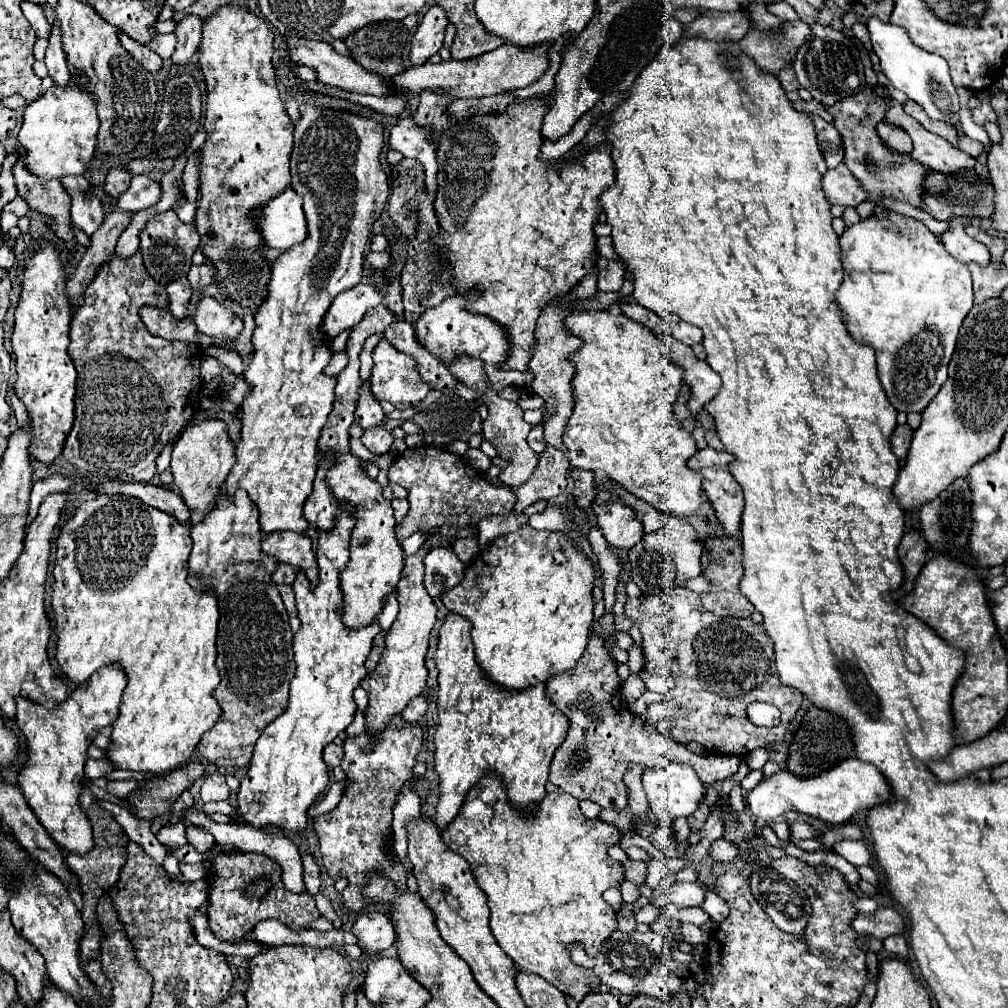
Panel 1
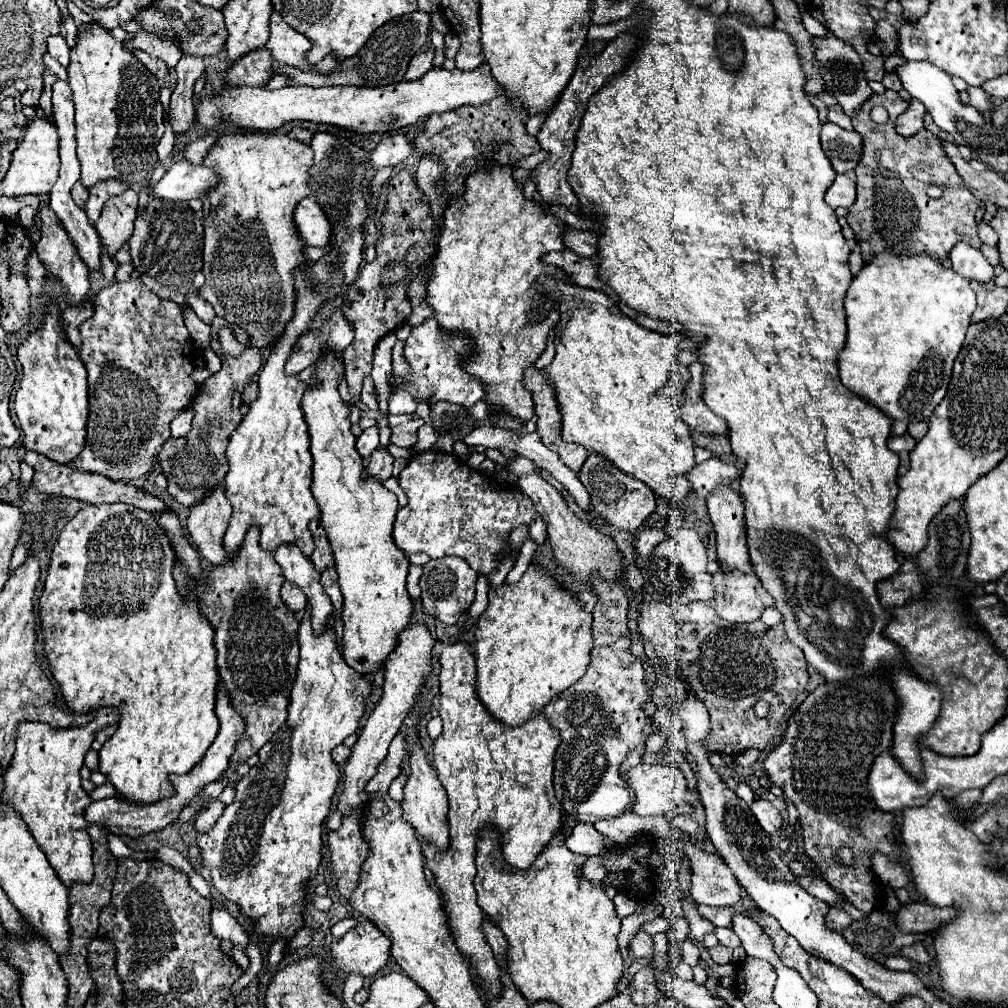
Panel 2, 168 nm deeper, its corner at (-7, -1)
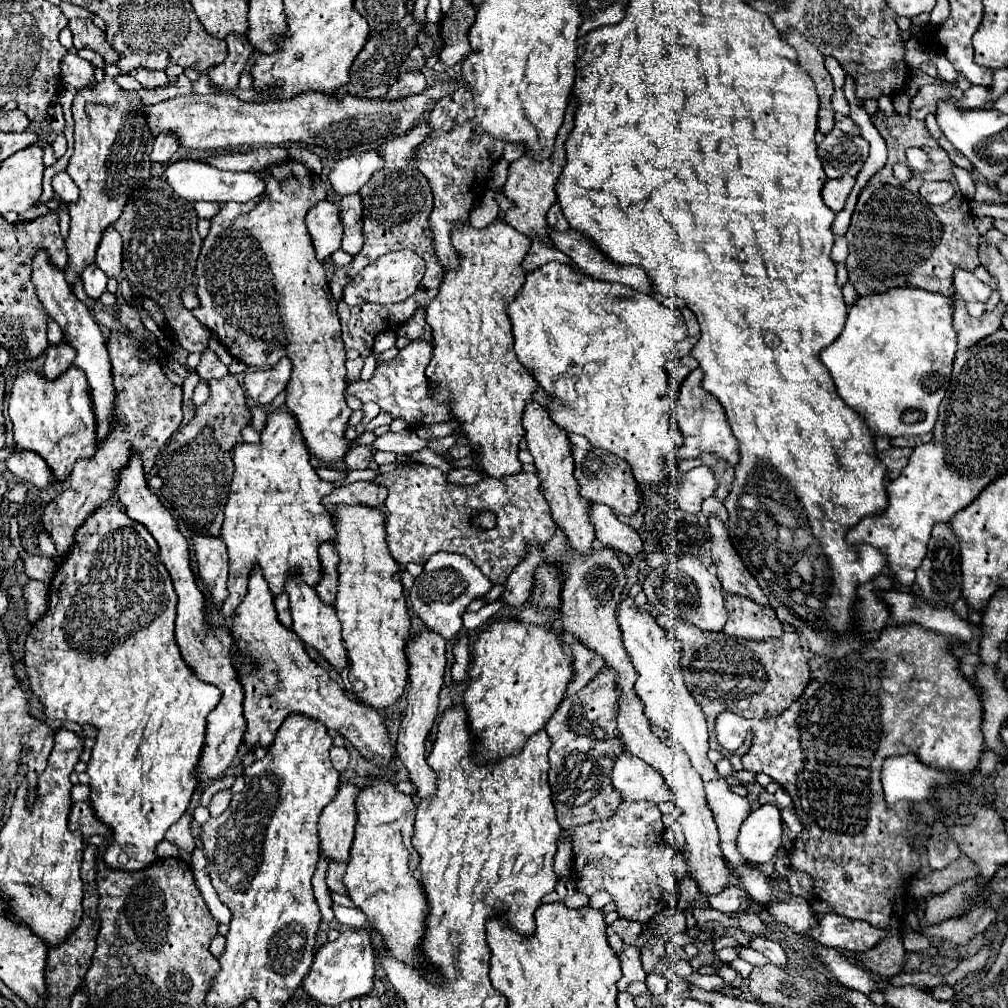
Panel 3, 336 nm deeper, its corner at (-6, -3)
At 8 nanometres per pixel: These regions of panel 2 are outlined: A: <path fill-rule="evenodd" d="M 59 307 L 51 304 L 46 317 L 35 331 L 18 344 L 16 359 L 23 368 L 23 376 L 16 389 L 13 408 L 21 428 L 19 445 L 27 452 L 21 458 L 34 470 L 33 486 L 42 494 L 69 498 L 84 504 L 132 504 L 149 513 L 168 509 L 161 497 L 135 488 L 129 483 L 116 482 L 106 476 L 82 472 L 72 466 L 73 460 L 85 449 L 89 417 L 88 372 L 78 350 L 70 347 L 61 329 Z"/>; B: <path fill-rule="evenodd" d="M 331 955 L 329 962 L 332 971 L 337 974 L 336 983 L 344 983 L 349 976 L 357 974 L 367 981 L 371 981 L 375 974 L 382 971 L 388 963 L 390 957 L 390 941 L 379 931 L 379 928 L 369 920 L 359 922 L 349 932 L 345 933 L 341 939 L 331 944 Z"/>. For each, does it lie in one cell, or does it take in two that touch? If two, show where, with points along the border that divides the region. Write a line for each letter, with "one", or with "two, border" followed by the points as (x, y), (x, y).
A: two, border (27, 451), (37, 451), (54, 461), (71, 465)
B: one

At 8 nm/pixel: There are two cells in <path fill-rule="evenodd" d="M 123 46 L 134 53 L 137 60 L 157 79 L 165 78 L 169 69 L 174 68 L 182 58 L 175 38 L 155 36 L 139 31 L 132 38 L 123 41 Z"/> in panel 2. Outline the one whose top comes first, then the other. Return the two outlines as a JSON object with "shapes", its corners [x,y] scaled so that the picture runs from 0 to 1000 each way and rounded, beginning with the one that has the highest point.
{"shapes":[[[[141,31],[132,33],[131,38],[122,41],[122,46],[130,53],[141,51],[151,58],[160,59],[167,68],[174,68],[181,58],[178,44],[174,38],[154,36],[154,34],[146,34]]],[[[135,51],[133,52],[133,55],[136,57],[136,60],[152,73],[156,78],[158,77],[164,77],[166,73],[168,73],[168,68],[166,67],[166,64],[161,62],[160,59],[157,58],[151,58],[151,56],[148,56],[148,54],[145,54],[141,51]]]]}

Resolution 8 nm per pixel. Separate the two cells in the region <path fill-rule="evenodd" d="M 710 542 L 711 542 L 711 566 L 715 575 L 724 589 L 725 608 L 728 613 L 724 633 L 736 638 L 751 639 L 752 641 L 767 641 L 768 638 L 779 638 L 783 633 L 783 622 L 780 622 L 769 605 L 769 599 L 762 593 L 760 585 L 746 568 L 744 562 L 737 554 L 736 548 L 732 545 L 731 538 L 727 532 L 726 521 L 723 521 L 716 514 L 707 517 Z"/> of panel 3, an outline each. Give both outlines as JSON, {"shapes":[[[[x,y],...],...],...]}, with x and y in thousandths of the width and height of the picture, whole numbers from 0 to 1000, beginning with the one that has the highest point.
{"shapes":[[[[710,510],[701,513],[704,538],[705,538],[705,562],[709,570],[718,584],[718,588],[742,592],[755,600],[763,600],[763,594],[756,588],[754,580],[740,563],[738,558],[731,550],[721,528],[720,517]]],[[[722,588],[717,593],[722,608],[717,624],[719,629],[746,636],[761,636],[776,630],[777,617],[764,600],[755,600],[742,592]]]]}

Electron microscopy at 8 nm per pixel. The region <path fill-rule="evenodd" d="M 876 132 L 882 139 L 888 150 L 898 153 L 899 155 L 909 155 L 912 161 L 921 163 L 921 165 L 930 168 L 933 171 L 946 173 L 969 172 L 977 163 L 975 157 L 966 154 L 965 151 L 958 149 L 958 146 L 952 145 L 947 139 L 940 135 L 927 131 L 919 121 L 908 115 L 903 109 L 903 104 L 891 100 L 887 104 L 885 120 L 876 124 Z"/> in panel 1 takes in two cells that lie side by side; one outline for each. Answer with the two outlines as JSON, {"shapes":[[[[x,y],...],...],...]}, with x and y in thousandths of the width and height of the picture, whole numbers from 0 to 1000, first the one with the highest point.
{"shapes":[[[[884,99],[880,103],[878,122],[888,124],[905,138],[905,151],[902,155],[905,160],[923,167],[926,170],[938,172],[961,171],[969,162],[967,156],[944,144],[933,134],[920,130],[912,120],[901,114],[896,108],[896,103]]],[[[875,119],[869,123],[869,131],[881,149],[892,154],[902,154],[905,151],[905,138],[896,128]]]]}

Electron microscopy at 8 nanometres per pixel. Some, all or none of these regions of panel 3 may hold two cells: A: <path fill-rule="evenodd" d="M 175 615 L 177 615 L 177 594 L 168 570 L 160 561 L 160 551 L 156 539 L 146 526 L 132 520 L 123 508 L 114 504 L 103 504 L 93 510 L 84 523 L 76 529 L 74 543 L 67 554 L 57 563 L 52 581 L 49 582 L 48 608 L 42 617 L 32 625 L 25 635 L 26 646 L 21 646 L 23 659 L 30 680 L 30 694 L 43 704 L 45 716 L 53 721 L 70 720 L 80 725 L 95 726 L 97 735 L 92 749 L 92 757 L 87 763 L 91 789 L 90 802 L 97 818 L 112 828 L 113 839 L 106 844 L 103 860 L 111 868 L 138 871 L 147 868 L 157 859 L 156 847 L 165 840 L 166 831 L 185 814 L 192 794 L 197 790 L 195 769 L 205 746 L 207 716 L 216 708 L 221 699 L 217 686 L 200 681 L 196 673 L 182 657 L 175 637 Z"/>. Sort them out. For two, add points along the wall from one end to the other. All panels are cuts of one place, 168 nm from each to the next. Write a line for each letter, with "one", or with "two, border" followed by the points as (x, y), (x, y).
A: one

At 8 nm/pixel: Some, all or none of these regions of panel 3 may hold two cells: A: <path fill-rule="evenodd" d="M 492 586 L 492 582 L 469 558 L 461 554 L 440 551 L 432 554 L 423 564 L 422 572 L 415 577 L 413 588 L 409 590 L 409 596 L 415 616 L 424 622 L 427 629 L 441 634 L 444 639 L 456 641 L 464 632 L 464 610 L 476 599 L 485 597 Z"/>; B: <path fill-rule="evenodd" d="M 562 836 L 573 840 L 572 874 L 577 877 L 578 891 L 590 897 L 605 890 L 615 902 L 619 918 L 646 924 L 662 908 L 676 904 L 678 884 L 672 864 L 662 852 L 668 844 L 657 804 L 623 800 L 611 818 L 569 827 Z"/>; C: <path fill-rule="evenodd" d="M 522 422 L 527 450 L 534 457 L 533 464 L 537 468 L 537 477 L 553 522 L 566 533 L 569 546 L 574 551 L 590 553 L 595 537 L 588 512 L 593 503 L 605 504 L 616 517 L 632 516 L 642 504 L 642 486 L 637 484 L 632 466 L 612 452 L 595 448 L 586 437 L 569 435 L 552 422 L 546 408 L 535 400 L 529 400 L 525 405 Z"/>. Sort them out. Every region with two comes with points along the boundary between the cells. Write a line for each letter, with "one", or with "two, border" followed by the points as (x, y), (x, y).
A: one
B: one
C: two, border (569, 435), (574, 462), (573, 475), (578, 484), (578, 492), (592, 503)

